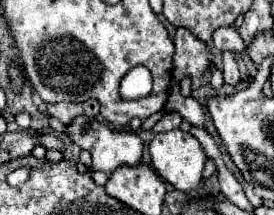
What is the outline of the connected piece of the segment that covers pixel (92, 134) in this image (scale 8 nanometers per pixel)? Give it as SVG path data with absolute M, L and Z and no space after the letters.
M80 116L74 120L74 124L68 126L68 136L72 142L76 142L82 150L88 150L92 154L92 170L102 170L106 174L112 174L120 166L138 166L142 160L142 140L136 132L126 130L112 130L106 124L100 124L94 118Z

